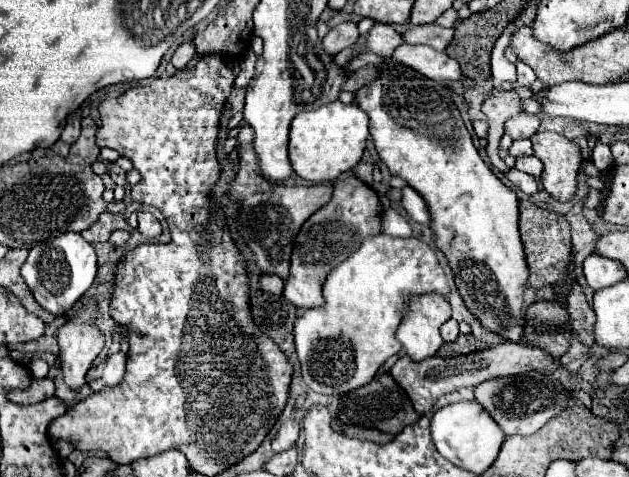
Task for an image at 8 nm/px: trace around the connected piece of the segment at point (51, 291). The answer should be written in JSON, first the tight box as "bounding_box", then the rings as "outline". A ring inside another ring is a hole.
{"bounding_box":[20,233,96,315],"outline":[[[80,233],[58,235],[52,241],[38,243],[38,247],[30,249],[28,259],[24,261],[20,273],[36,301],[54,315],[64,315],[94,283],[96,277],[96,251]]]}

